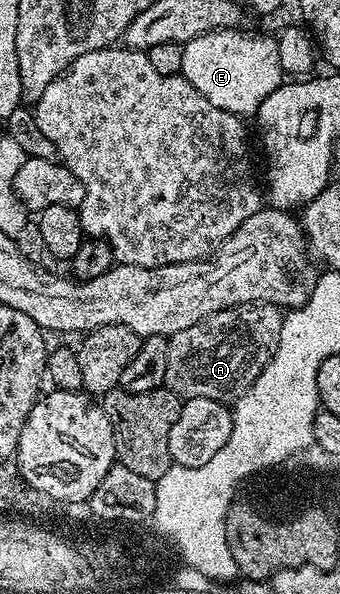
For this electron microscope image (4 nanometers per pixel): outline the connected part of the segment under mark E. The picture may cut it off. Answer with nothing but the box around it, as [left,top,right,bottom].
[181,27,285,115]

